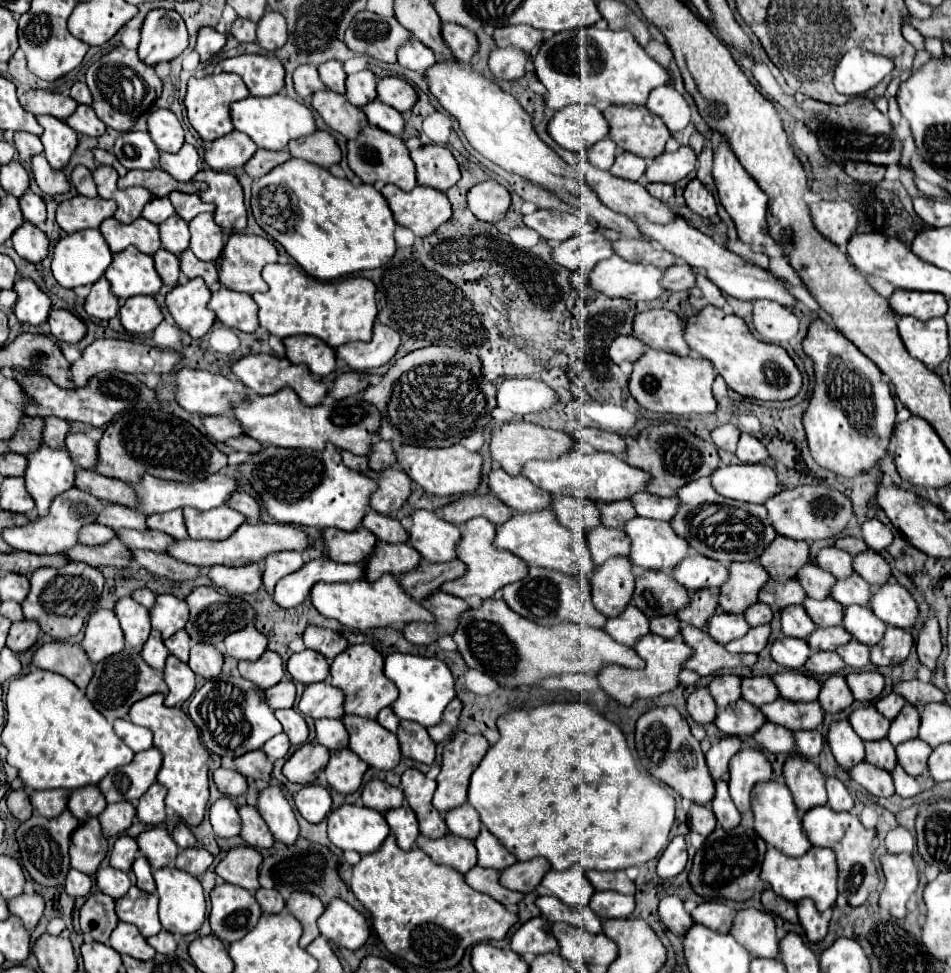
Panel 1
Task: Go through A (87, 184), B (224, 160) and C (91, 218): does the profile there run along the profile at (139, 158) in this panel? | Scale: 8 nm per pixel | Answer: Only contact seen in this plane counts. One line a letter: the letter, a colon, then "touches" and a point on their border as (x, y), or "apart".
A: apart
B: apart
C: apart

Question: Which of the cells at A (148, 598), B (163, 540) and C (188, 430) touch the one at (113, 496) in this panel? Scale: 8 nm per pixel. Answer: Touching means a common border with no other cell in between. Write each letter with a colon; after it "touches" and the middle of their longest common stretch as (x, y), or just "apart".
A: apart
B: apart
C: touches (112, 477)

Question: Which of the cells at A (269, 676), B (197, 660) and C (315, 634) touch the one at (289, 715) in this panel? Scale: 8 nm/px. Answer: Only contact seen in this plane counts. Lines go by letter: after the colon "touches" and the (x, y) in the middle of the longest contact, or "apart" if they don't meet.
A: apart
B: apart
C: apart

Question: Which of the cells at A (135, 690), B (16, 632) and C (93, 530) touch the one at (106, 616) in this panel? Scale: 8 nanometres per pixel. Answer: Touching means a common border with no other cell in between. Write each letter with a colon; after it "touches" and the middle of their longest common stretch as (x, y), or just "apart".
A: touches (109, 656)
B: apart
C: apart

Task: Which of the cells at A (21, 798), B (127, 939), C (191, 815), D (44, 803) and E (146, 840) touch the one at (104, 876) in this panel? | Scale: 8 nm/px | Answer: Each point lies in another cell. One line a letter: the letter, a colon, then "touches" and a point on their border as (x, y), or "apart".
A: apart
B: apart
C: apart
D: apart
E: apart

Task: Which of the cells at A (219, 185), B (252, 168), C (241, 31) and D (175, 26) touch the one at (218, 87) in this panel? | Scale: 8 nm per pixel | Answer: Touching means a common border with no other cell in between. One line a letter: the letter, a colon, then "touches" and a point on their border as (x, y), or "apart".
A: apart
B: apart
C: apart
D: apart

